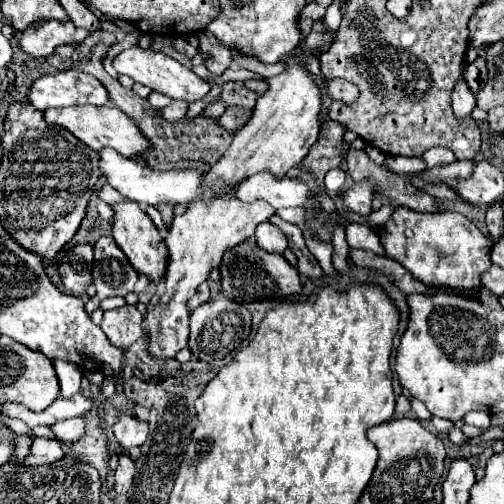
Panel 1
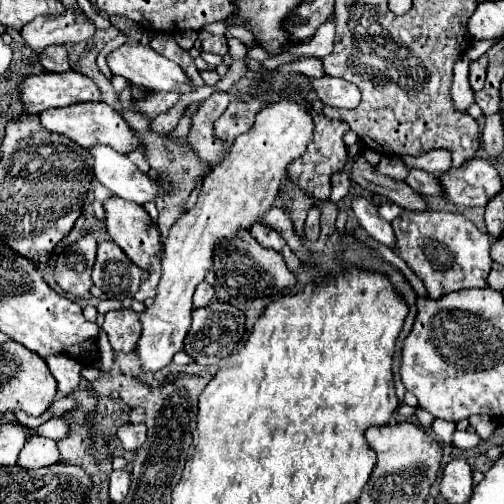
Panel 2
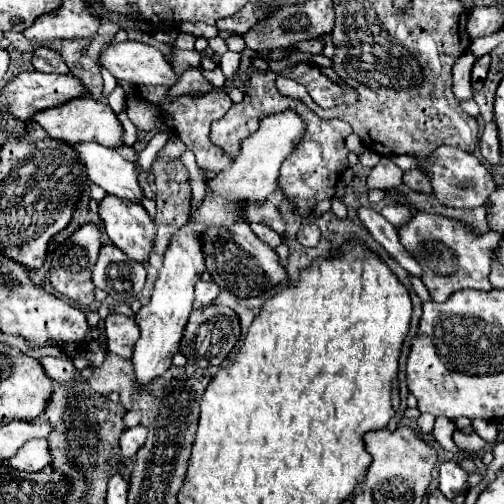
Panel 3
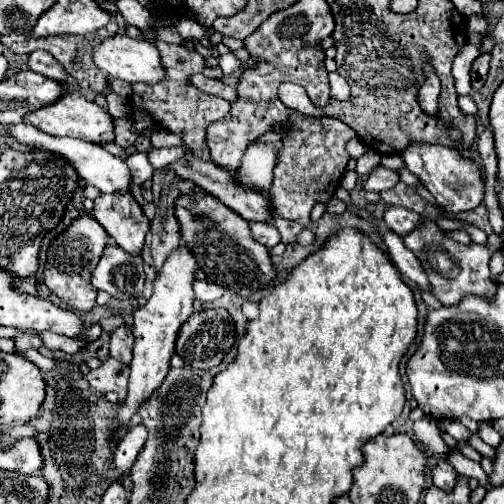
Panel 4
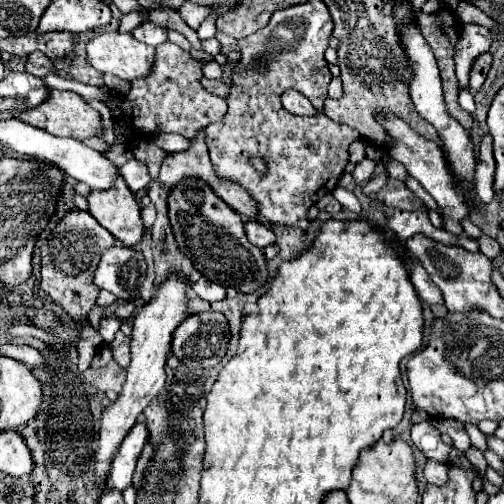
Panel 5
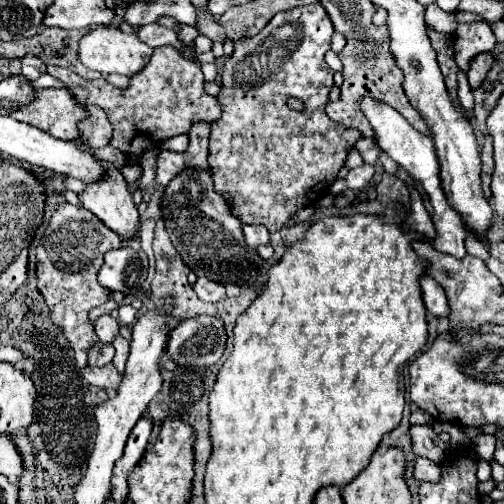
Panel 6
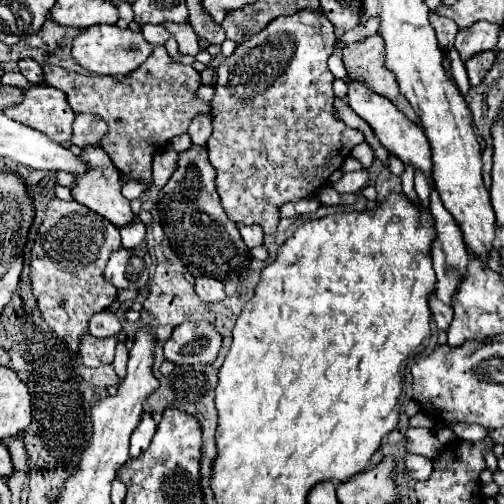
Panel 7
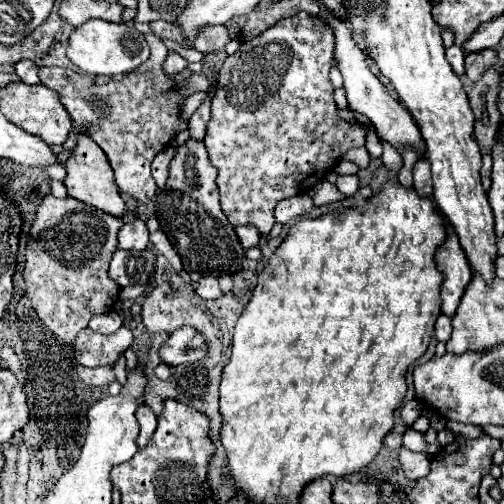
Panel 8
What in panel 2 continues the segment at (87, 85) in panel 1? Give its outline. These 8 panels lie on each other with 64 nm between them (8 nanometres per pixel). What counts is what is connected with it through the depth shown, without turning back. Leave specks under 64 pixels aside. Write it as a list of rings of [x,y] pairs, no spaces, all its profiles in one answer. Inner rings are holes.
[[[74,70],[64,74],[30,74],[20,82],[20,102],[26,114],[40,114],[48,108],[98,100],[100,94],[96,84]]]

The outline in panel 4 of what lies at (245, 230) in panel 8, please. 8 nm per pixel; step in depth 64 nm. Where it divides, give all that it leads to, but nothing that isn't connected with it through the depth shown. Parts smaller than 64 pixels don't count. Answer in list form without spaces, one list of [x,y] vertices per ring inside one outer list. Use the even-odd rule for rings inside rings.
[[[250,222],[250,230],[252,230],[252,236],[254,236],[260,244],[264,244],[264,246],[268,246],[268,248],[272,248],[272,246],[276,246],[276,244],[280,242],[280,234],[278,234],[278,230],[276,230],[272,224]]]

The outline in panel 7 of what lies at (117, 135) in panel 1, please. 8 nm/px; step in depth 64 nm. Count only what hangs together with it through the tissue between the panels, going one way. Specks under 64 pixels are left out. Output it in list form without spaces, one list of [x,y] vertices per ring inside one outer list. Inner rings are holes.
[[[30,86],[22,90],[22,100],[6,106],[4,114],[24,126],[44,132],[60,144],[72,138],[74,112],[66,104],[64,92],[52,86]]]

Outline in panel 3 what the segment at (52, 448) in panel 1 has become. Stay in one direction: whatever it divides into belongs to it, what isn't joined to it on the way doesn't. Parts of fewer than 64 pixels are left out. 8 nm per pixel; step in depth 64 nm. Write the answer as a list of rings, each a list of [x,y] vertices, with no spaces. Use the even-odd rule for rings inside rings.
[[[28,440],[14,456],[12,460],[4,462],[6,466],[24,470],[24,472],[38,472],[50,464],[50,450],[48,442],[42,440]]]

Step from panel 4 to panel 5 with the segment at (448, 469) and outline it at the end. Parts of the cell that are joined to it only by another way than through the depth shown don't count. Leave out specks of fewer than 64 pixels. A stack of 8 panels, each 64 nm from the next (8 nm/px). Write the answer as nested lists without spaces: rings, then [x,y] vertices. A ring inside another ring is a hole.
[[[430,458],[424,462],[424,470],[422,472],[424,472],[426,482],[436,484],[436,486],[442,486],[448,480],[448,466],[440,464],[440,462],[434,462]]]

